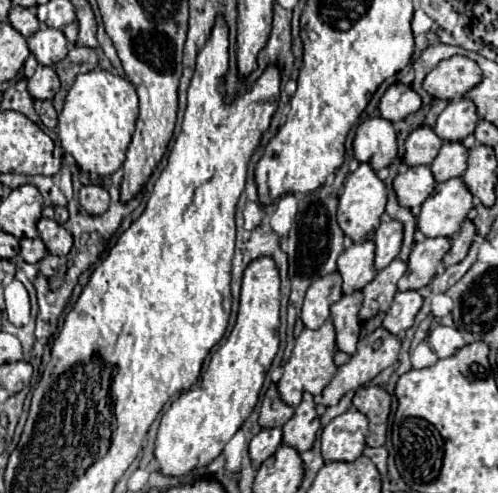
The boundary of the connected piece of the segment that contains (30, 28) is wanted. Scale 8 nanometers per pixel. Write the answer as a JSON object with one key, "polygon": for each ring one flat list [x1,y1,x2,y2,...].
{"polygon":[[12,7,12,9,10,9,10,15,8,15,8,21,10,21,10,25,12,25,16,31,20,31,26,39,40,29,40,23,38,23,38,19,36,19,34,9,26,9,26,7]]}

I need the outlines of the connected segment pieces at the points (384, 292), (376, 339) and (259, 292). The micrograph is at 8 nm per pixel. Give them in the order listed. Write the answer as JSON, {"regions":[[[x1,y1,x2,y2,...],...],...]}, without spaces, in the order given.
{"regions":[[[394,259,388,267,376,273,374,281,370,281,364,289,364,303,360,309,360,321,370,321,378,313,386,313,390,309,392,297,396,293,396,283,404,275,406,263,400,259]],[[384,327,376,329,374,333,370,333,368,337,358,341,358,353,354,357,350,357,350,361,342,367,338,367,334,379,328,383,328,387,322,391,322,399,320,405,324,407,332,407,338,405,338,401,348,393,348,391,356,391,360,387,364,387,366,383,370,383,380,371,384,371,386,367,394,365,398,361,398,351,400,351,400,339,394,337,392,333,388,333]],[[260,257,244,273,240,309,234,329,212,355,202,379,184,391,162,415,156,435,156,469,166,477,182,477,198,467,210,465,244,425,258,403,264,377,278,351,280,325,280,277,274,261]]]}

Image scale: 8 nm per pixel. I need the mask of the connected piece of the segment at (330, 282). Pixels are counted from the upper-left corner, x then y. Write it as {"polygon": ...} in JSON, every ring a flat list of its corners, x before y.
{"polygon":[[332,273,330,277,320,277,310,285,304,297,302,305,302,323,304,327,316,331,324,325,324,321,330,317,330,307,342,299,342,279,338,273]]}

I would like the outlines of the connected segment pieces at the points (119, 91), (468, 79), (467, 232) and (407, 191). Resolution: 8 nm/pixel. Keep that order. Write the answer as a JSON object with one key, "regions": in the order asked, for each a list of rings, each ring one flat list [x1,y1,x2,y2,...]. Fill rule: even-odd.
{"regions":[[[96,67,78,75,70,87,64,109,58,115,58,139,62,147,76,159,80,169,106,177,118,171,126,159,136,115,138,95,134,85,126,77]],[[454,55,446,61,440,61,426,75,422,87,436,99,456,101,464,97,470,89,474,89,480,79,482,79,482,71,472,59]],[[466,219,464,225,462,225,462,229,460,229,460,233,452,237,452,247,450,247,450,251,444,255,442,263,444,263,446,267,448,267,448,265,454,265,454,263,460,263,460,261,468,255,468,249,470,249,470,245,472,245,472,241,474,241,474,235,476,235,474,223]],[[426,165,408,167,406,173,400,173,394,179,394,191,396,191,398,203,408,209,422,205,432,195,434,187,436,187,436,181]]]}

